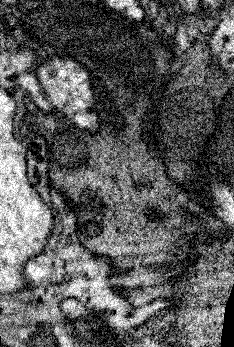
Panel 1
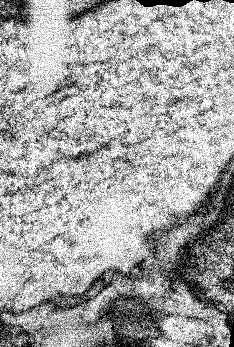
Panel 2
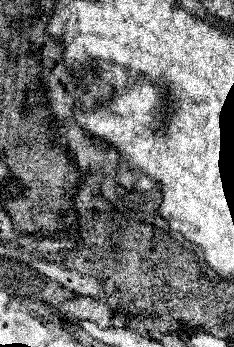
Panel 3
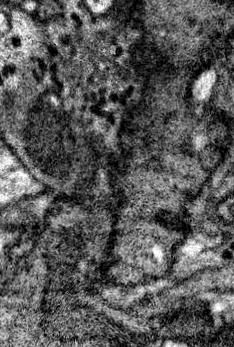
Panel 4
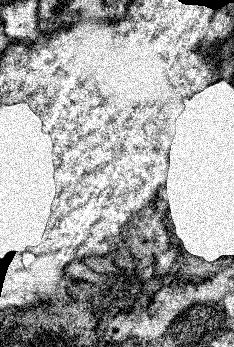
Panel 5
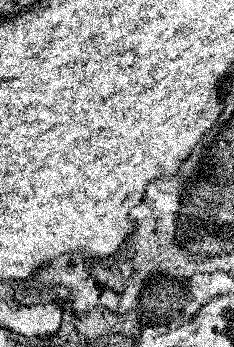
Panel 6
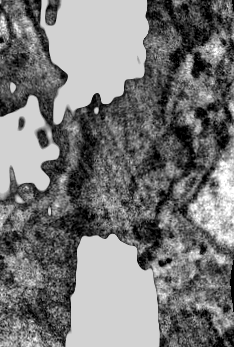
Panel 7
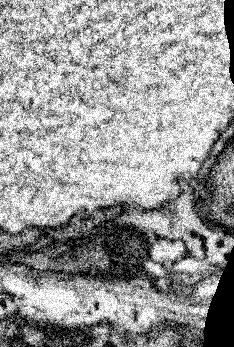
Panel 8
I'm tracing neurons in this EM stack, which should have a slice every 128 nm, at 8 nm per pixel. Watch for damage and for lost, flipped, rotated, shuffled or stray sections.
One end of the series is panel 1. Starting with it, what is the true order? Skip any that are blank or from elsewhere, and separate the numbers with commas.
1, 7, 4, 3, 5, 6, 2, 8

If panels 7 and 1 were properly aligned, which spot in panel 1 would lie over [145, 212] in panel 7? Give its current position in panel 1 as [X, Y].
[77, 207]

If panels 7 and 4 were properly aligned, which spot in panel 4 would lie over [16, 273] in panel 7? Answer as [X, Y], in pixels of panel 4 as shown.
[19, 277]

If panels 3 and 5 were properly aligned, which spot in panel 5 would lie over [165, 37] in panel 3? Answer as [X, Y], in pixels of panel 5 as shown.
[64, 88]

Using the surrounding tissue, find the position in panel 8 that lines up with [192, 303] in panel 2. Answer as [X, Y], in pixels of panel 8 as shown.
[181, 229]

